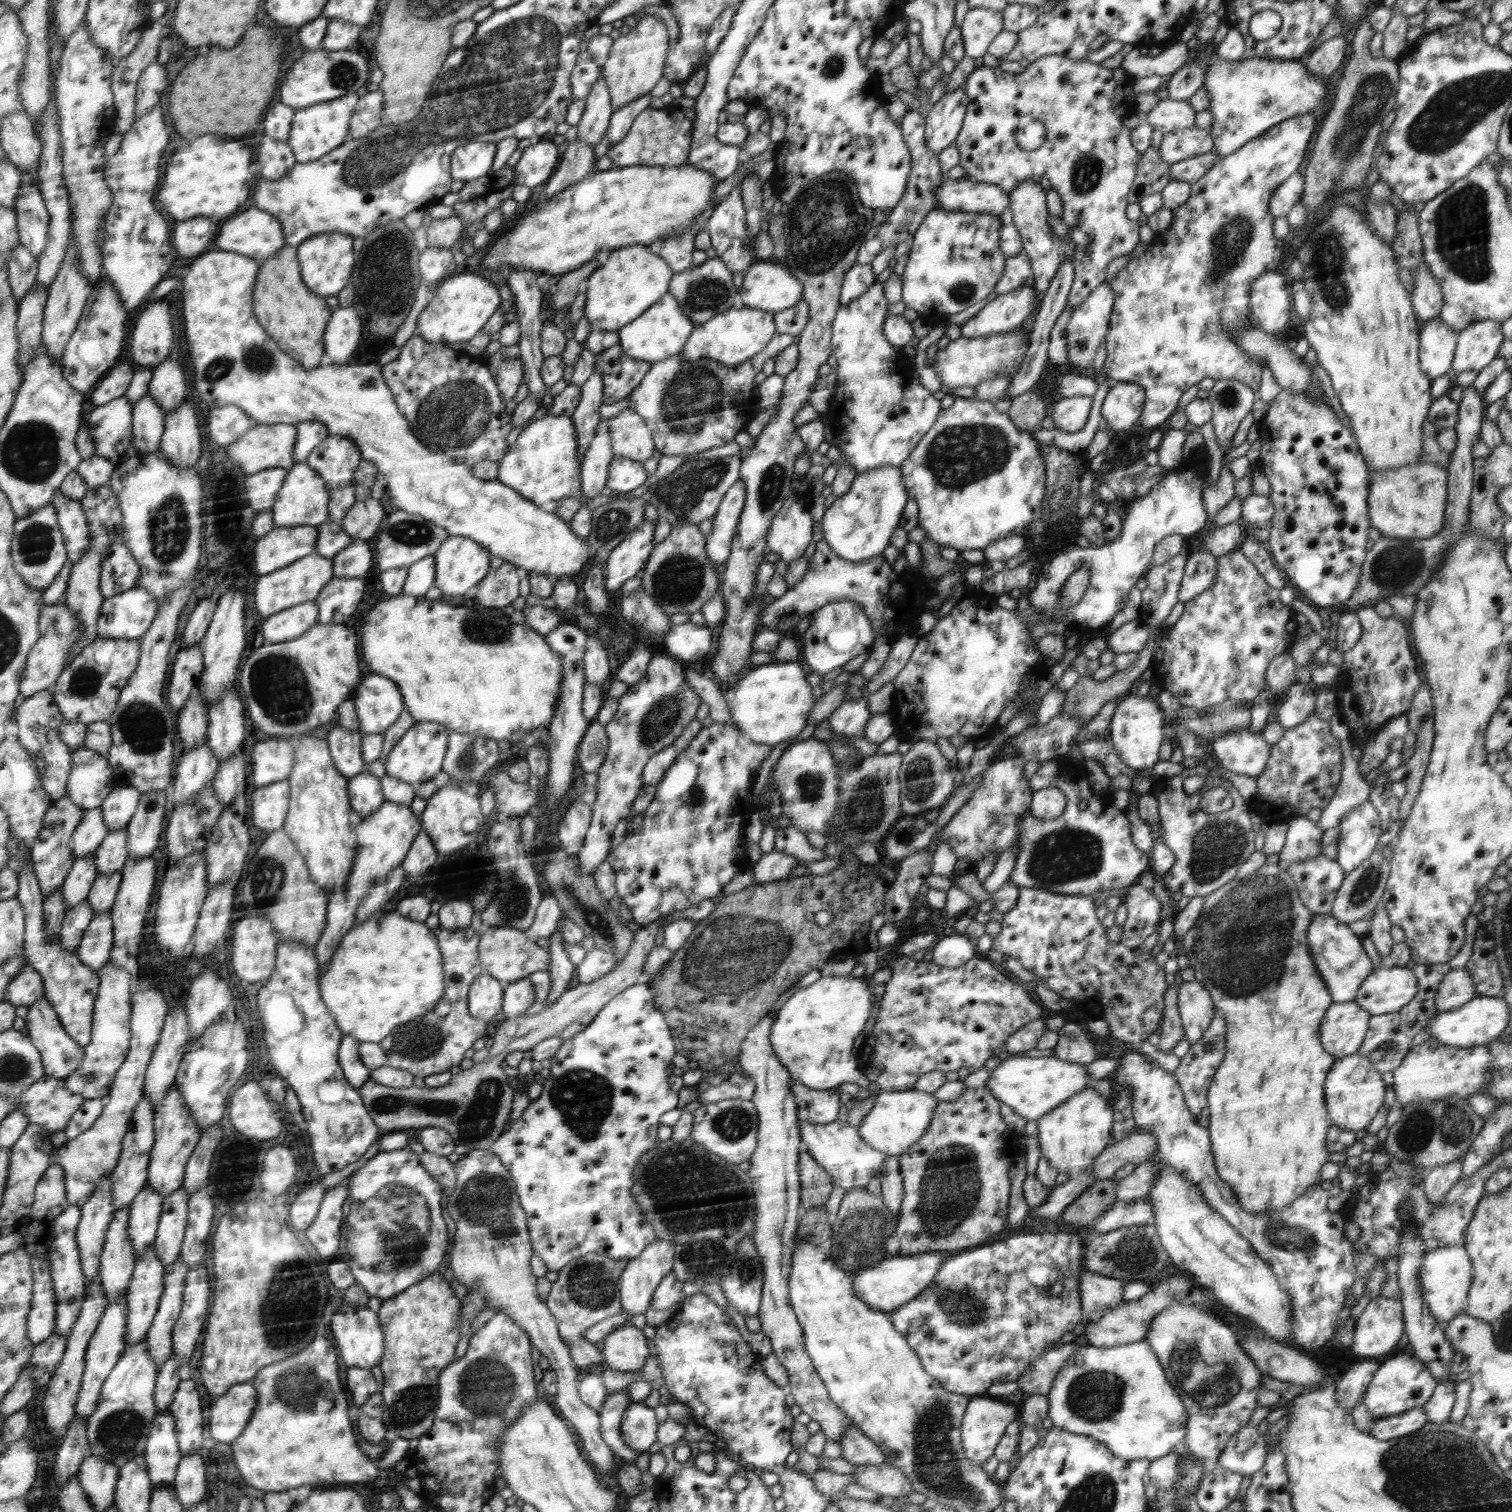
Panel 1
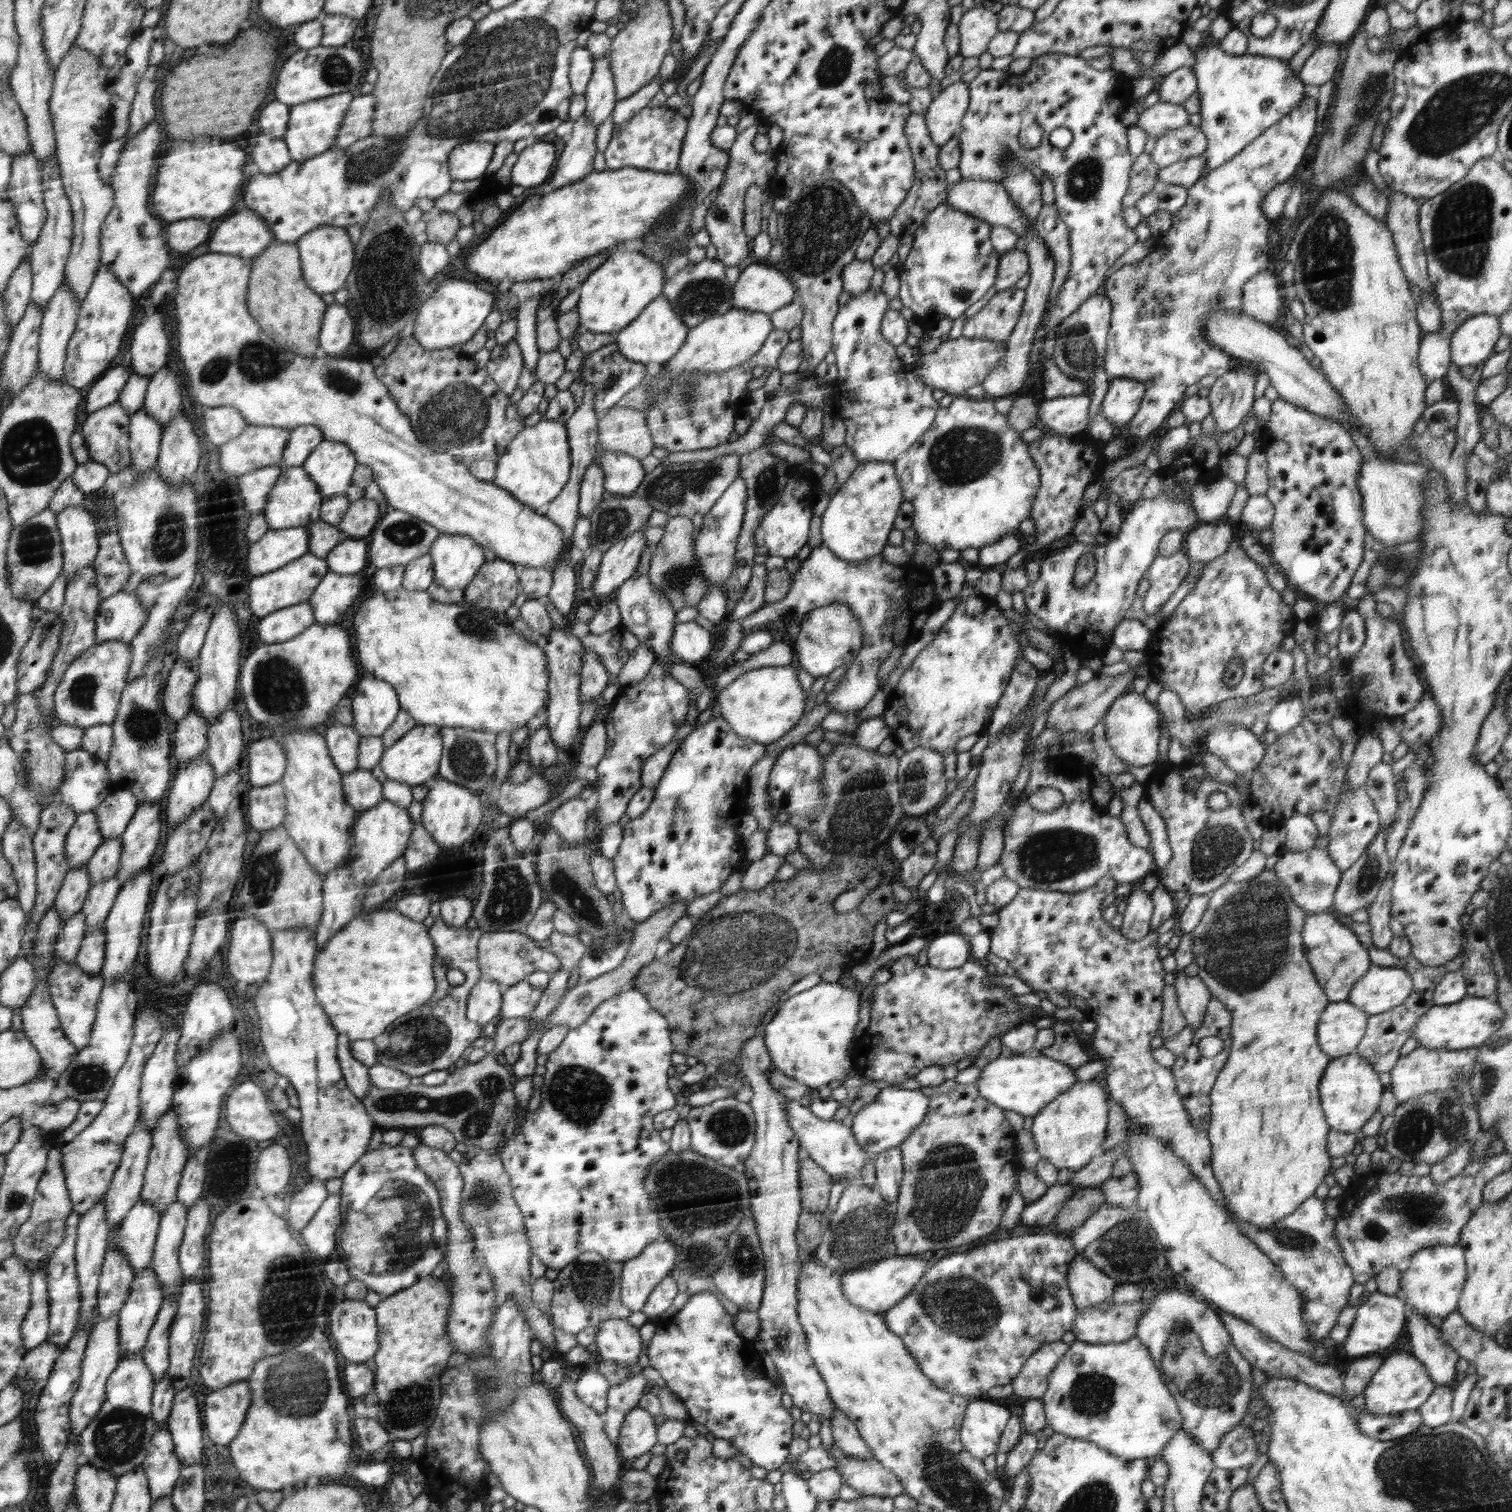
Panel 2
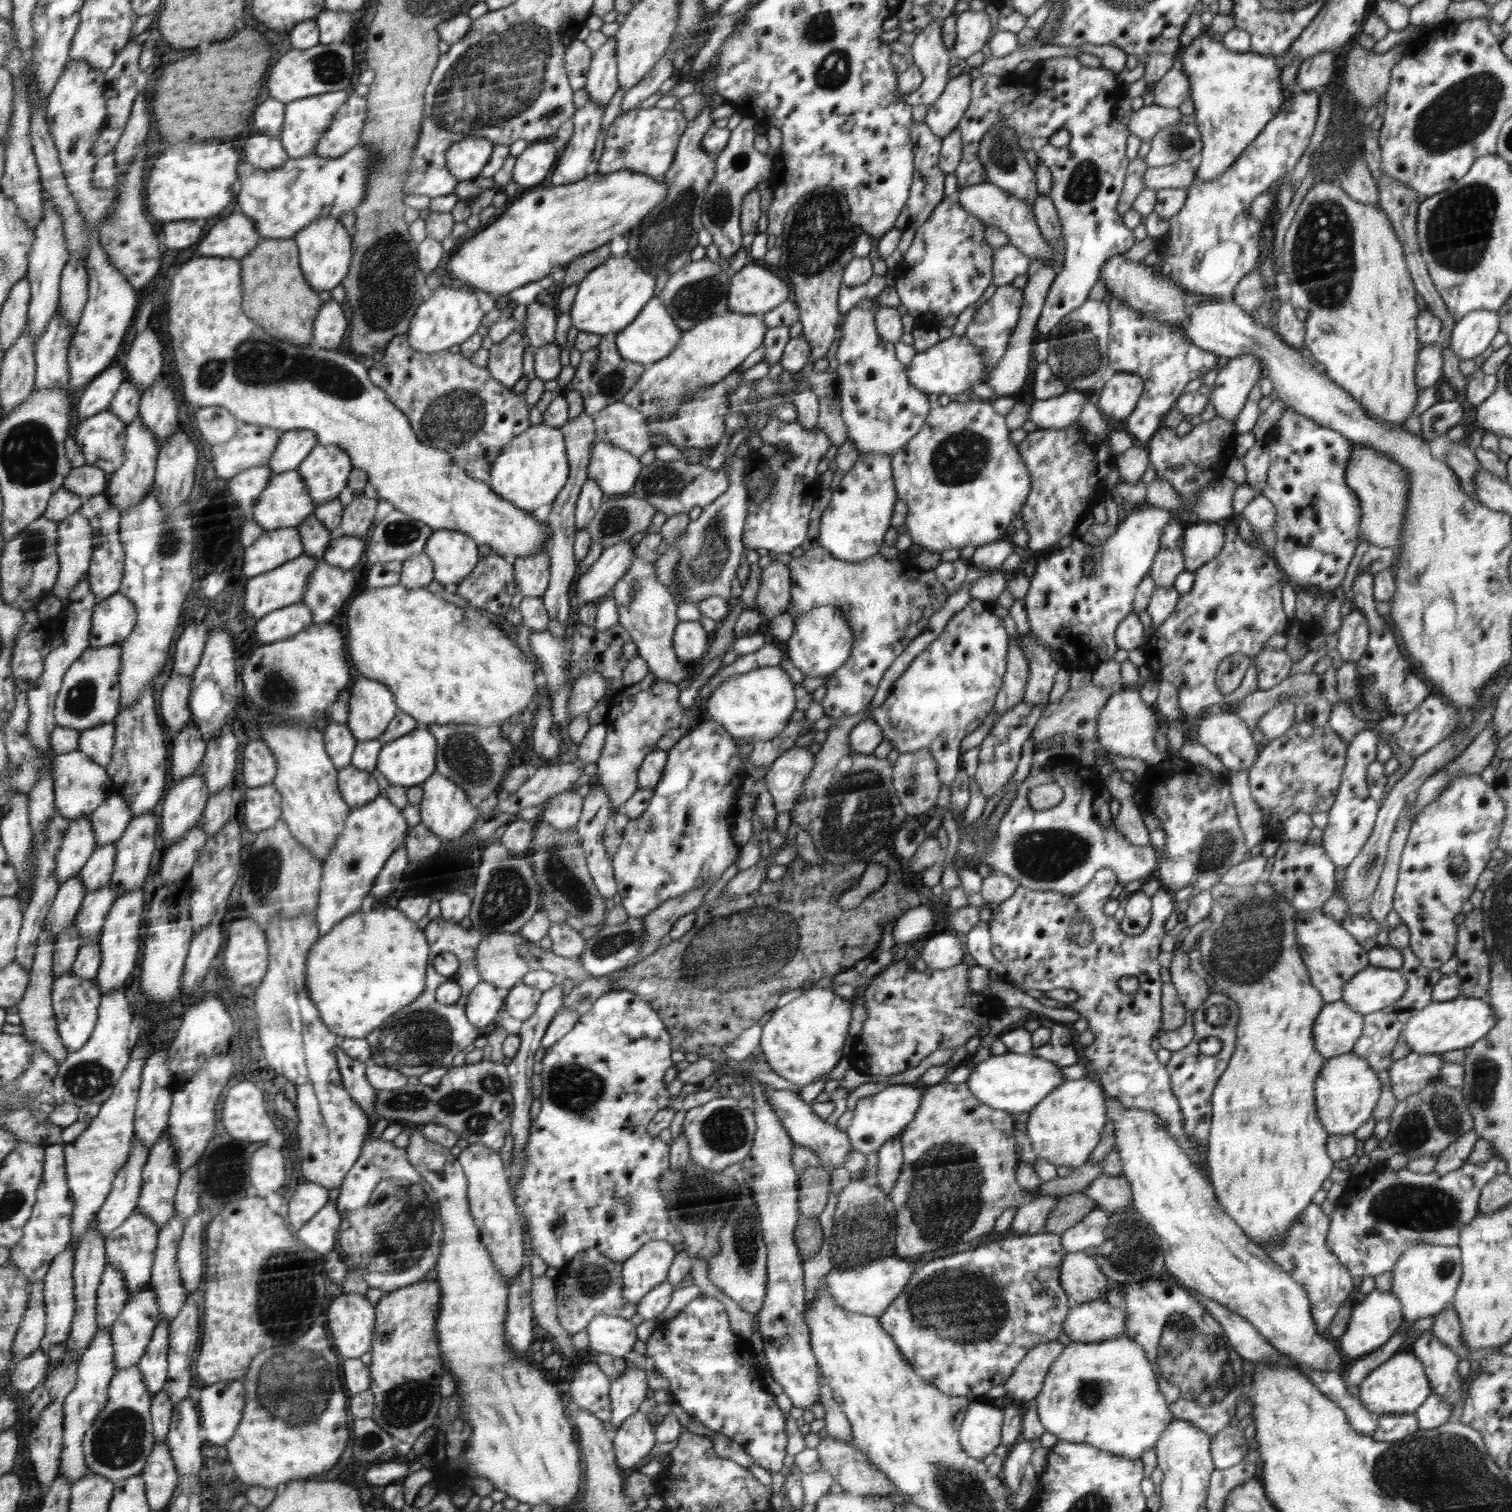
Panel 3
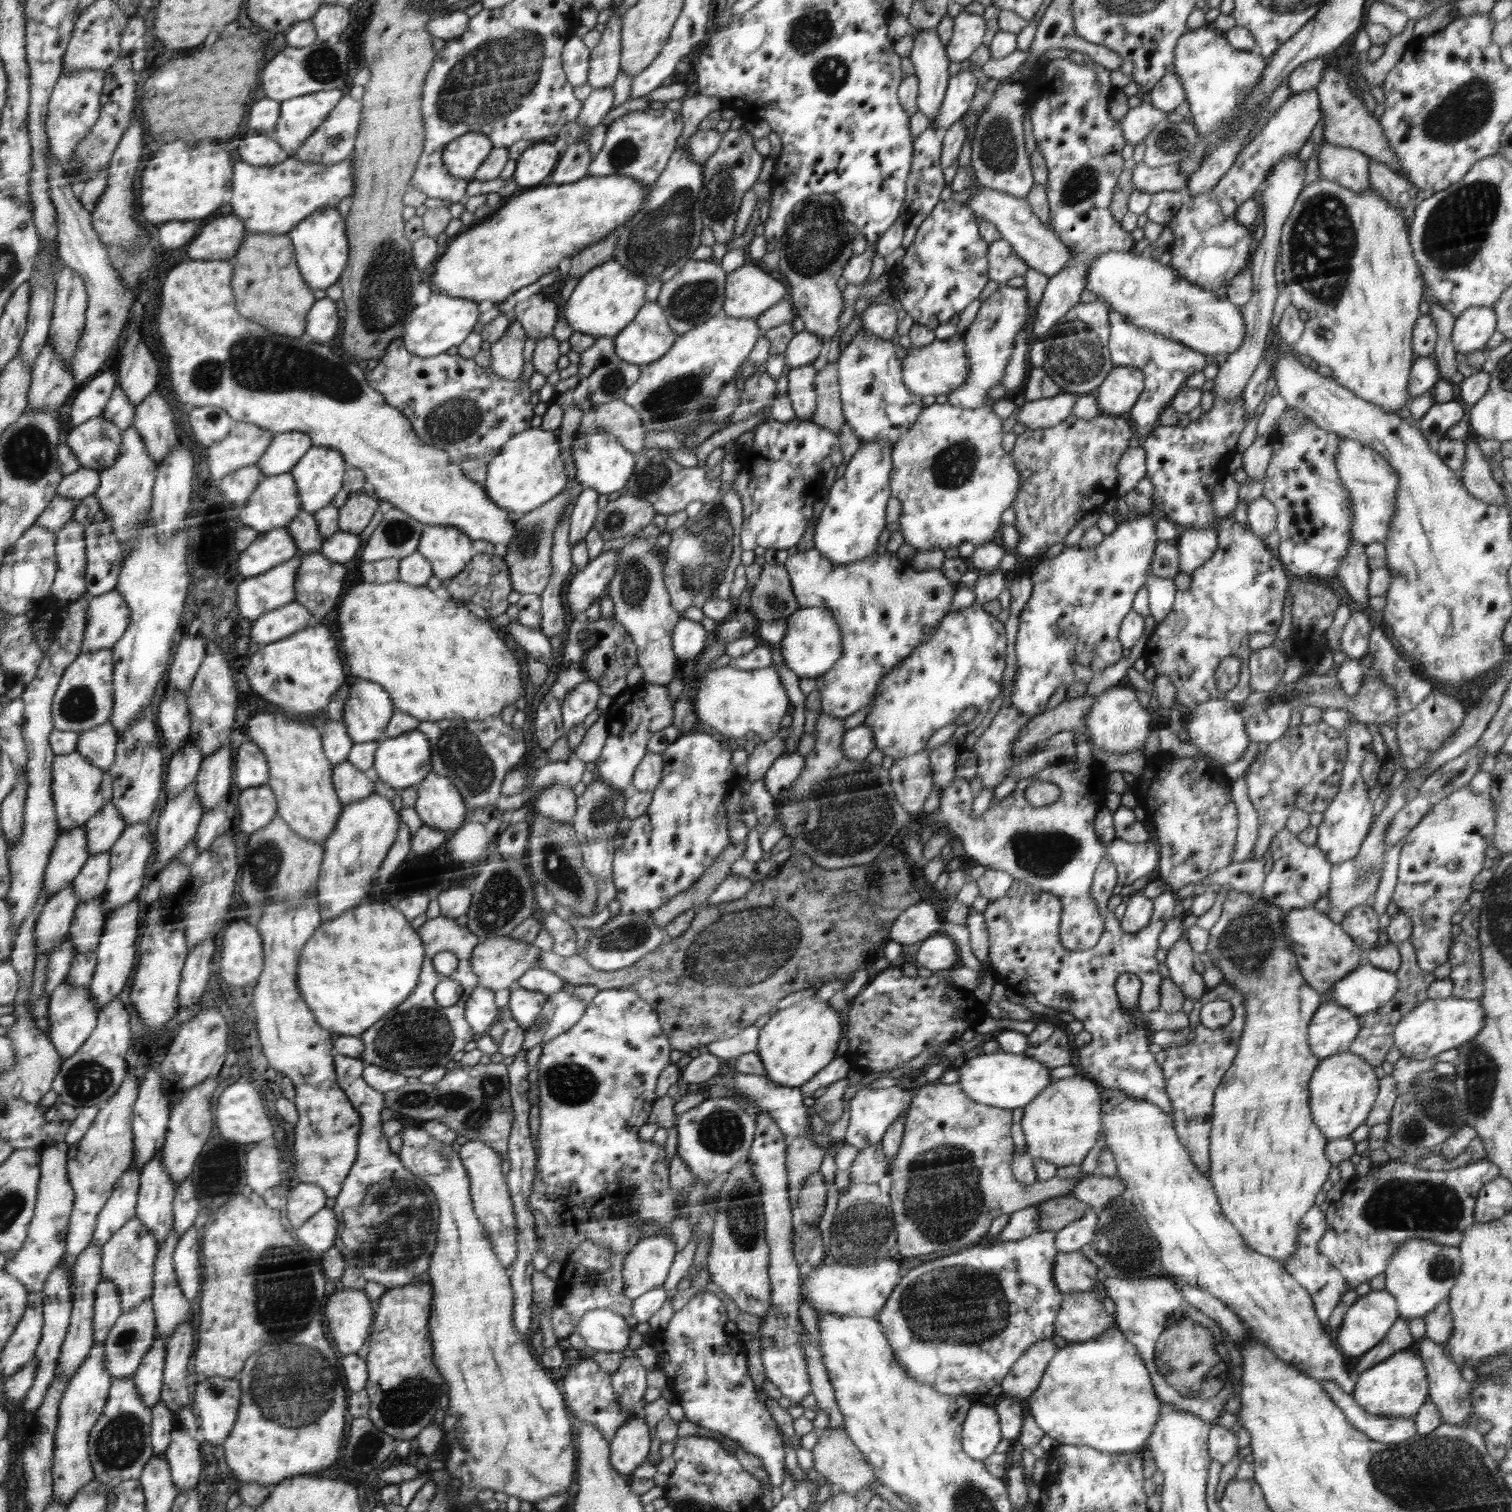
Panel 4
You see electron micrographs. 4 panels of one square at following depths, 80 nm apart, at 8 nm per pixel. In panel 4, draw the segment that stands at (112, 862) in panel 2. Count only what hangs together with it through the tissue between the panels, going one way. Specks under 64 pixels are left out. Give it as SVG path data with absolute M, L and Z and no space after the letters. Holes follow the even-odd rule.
M110 851L90 855L86 860L82 871L72 883L74 884L74 893L76 893L80 903L96 898L105 892L110 870L112 870L110 861Z

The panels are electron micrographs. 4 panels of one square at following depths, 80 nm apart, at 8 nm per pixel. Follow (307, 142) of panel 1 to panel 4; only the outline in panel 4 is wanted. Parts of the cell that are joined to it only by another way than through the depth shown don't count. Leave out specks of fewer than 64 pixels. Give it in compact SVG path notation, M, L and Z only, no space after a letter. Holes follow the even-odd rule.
M325 90L281 102L281 116L277 129L271 134L282 150L290 156L314 134L318 126L324 125L329 114L345 95L342 90Z

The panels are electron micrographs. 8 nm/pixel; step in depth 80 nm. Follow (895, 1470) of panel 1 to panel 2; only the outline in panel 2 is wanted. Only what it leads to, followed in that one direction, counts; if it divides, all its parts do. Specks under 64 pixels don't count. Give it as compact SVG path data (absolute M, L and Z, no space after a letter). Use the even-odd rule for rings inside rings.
M838 1447L827 1453L835 1460L835 1469L843 1478L843 1484L848 1484L863 1495L888 1496L894 1499L904 1492L904 1485L895 1474L876 1459L857 1459L843 1453Z

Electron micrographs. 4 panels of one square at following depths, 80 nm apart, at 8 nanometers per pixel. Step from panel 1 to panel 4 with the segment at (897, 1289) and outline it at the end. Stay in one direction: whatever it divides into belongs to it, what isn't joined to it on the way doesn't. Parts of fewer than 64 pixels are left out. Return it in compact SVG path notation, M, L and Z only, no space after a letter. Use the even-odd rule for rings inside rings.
M890 1257L884 1258L884 1260L875 1260L874 1264L866 1265L841 1265L840 1263L828 1262L819 1267L807 1267L802 1274L802 1299L808 1301L810 1306L818 1313L818 1315L824 1315L824 1313L832 1313L834 1315L845 1315L848 1317L874 1317L880 1313L880 1310L884 1308L888 1298L894 1288L898 1286L900 1282L900 1260Z

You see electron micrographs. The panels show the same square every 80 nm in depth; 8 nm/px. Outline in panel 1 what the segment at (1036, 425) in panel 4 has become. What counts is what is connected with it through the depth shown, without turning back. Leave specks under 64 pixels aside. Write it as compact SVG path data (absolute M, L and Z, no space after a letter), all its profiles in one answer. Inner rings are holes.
M1074 396L1061 398L1054 402L1054 408L1049 412L1055 428L1064 432L1078 432L1084 428L1094 400L1090 396Z

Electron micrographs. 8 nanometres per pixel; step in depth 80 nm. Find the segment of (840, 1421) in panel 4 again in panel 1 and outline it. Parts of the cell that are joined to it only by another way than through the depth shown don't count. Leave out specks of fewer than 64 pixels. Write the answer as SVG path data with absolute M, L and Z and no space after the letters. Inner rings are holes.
M854 1426L846 1430L846 1438L840 1443L843 1459L853 1465L879 1465L885 1462L884 1453L877 1444L861 1435Z

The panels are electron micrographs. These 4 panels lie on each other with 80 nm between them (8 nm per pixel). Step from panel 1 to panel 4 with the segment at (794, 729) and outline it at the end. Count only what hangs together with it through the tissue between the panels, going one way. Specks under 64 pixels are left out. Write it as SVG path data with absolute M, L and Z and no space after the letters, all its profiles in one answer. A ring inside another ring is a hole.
M728 664L708 670L697 679L698 690L692 702L698 722L716 728L733 743L736 740L742 741L742 736L746 736L748 732L758 734L762 741L774 738L780 728L780 720L786 716L790 706L786 690L782 688L774 667L736 670Z

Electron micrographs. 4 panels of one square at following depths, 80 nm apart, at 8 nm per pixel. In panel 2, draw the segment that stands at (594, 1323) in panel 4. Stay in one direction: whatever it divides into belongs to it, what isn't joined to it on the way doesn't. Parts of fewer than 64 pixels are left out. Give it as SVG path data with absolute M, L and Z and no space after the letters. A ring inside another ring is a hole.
M610 1318L600 1322L594 1343L600 1360L610 1360L622 1366L637 1367L643 1352L639 1329L626 1319Z

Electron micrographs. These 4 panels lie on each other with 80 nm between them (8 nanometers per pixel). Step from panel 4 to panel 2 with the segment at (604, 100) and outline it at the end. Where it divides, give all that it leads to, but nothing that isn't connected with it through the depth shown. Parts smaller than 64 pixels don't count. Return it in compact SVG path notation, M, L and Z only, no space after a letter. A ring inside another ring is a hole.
M582 113L575 121L570 141L562 143L562 156L550 178L550 186L559 189L582 180L597 161L597 128Z

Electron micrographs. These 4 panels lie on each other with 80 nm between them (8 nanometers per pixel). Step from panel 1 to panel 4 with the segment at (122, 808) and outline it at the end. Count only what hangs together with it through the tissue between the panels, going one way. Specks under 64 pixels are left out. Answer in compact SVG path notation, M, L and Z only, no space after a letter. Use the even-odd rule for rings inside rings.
M112 800L84 826L86 826L86 833L88 833L86 841L88 841L90 855L106 853L113 849L118 838L121 838L121 835L128 828L126 820L122 819L121 812L114 807Z

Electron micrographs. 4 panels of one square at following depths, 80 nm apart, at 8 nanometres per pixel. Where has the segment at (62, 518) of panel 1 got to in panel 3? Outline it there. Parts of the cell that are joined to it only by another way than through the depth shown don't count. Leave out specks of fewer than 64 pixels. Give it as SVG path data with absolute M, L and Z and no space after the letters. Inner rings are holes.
M79 511L57 523L57 555L60 568L52 591L63 600L87 574L93 551L91 536L90 523Z

